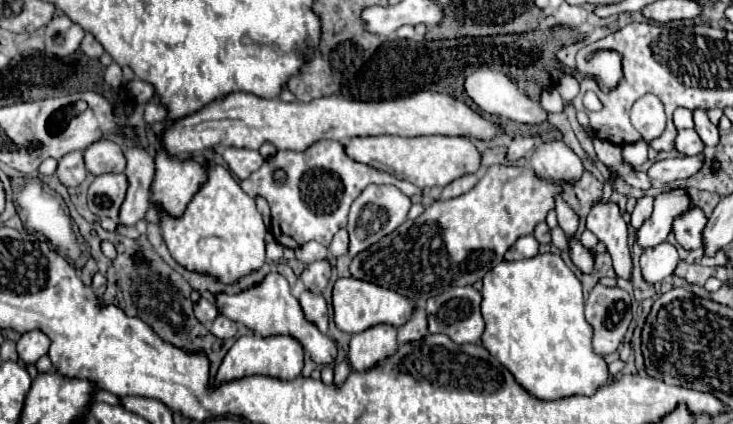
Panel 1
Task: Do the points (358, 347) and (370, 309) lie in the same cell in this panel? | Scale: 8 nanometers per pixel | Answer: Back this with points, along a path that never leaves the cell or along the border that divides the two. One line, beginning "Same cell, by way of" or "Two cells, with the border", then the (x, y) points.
Two cells, with the border (352, 335), (358, 334), (377, 324), (390, 324), (397, 329)

